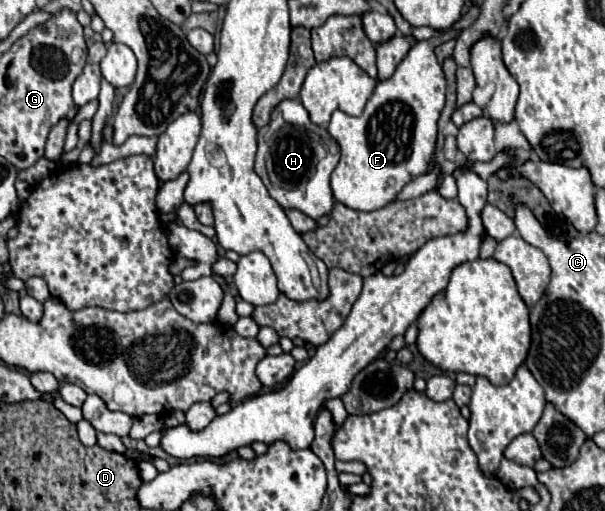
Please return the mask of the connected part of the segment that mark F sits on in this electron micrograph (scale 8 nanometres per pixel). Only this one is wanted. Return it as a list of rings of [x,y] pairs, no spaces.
[[[454,28],[436,38],[416,42],[396,72],[376,84],[360,116],[348,116],[340,110],[332,114],[328,132],[342,152],[332,172],[332,192],[338,202],[360,212],[380,210],[390,204],[408,182],[428,170],[446,94],[444,72],[434,56],[434,48],[458,34],[460,30]]]

